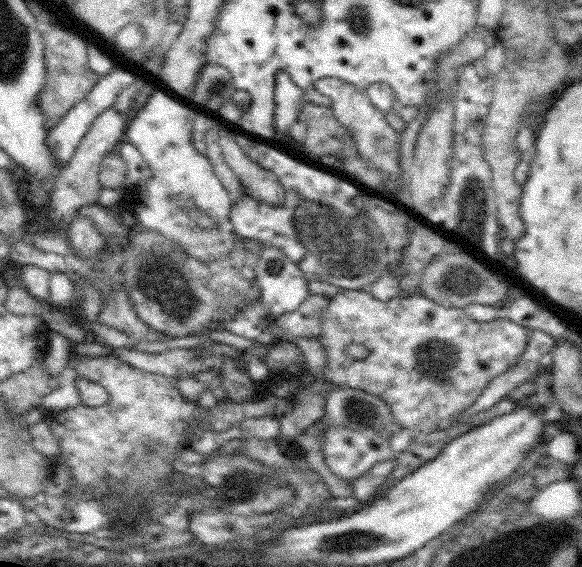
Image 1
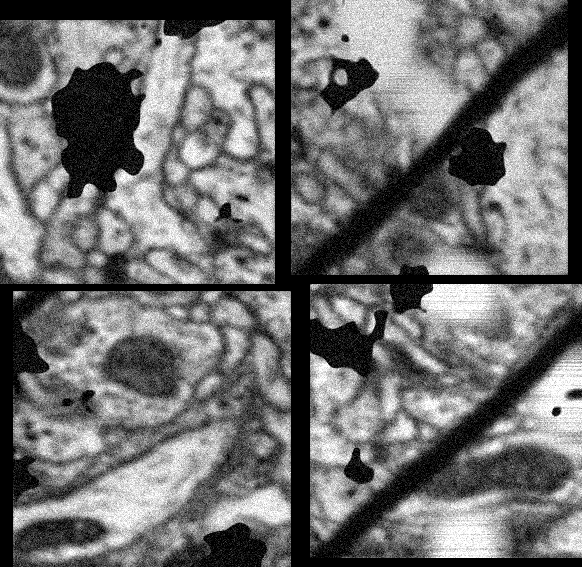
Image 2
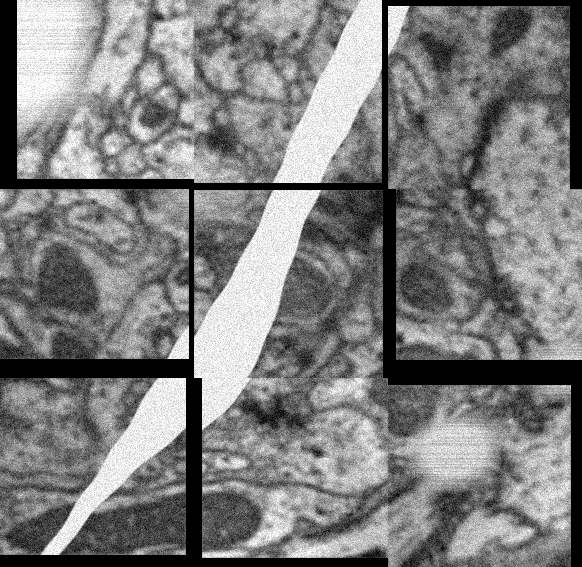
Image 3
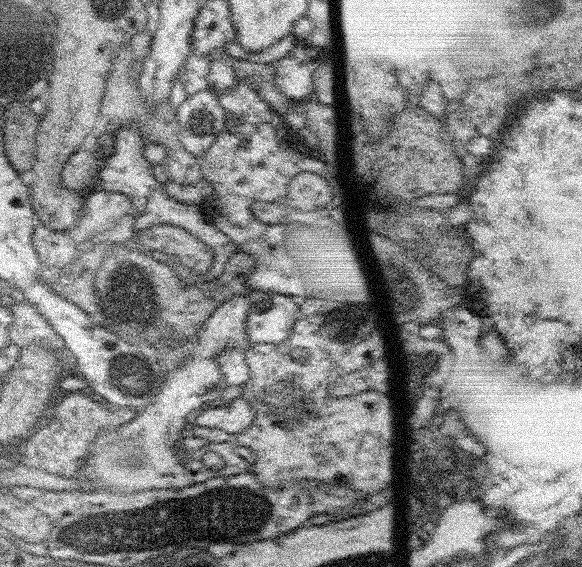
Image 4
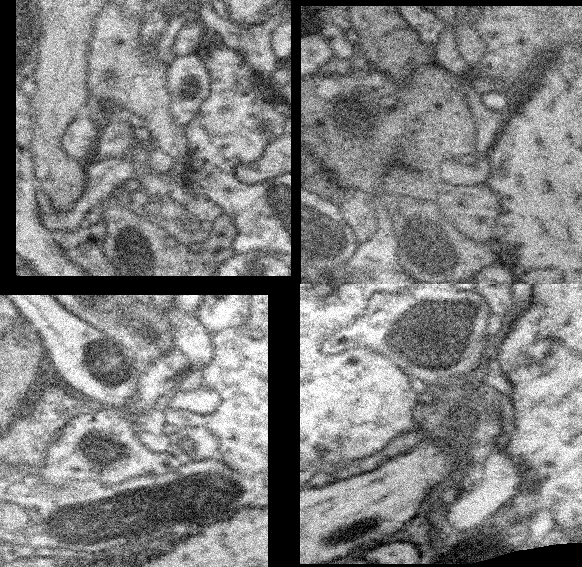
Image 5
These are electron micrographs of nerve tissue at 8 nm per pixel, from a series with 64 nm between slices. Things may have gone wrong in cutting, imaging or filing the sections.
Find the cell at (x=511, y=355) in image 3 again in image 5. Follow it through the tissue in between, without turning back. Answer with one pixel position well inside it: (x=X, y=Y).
(x=494, y=283)

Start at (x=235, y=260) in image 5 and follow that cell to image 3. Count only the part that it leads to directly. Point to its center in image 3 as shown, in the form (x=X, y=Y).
(x=132, y=349)

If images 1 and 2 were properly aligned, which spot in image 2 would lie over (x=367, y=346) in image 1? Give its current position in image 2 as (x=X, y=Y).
(x=69, y=348)

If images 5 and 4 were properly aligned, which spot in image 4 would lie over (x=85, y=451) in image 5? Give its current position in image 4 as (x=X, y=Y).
(x=107, y=462)

